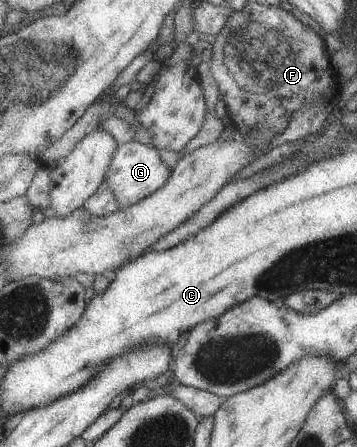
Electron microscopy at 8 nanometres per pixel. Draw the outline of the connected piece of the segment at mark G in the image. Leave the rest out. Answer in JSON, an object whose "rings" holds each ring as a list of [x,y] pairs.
{"rings":[[[130,140],[124,144],[117,144],[114,148],[103,183],[108,184],[119,207],[126,208],[155,192],[168,180],[168,176],[170,168],[160,160],[159,152],[154,147]]]}

